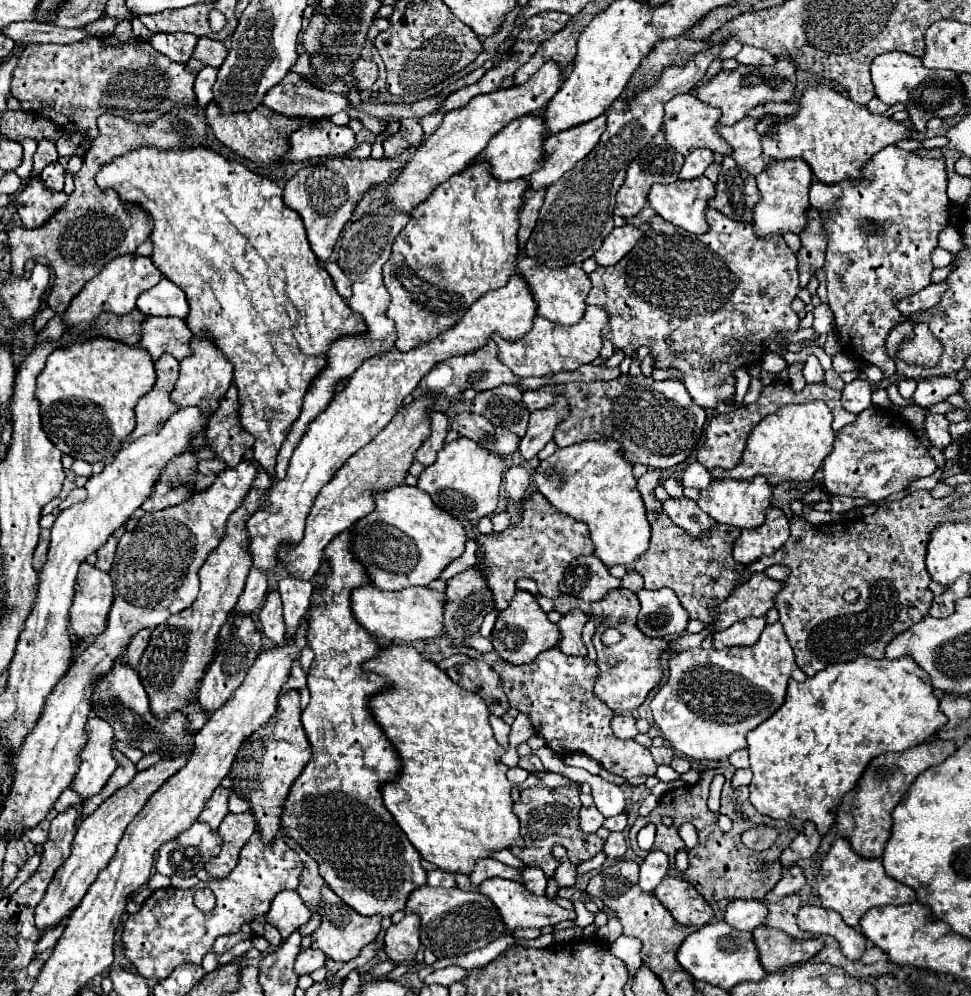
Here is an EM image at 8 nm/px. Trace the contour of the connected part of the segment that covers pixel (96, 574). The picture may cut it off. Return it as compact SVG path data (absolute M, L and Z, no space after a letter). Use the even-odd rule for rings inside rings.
M83 562L75 582L75 594L71 606L73 634L81 640L101 634L113 602L113 582L109 574Z

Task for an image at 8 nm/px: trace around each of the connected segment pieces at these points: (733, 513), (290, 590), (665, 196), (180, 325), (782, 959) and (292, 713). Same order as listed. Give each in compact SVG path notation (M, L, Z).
M757 476L753 480L717 480L713 486L701 490L697 504L715 522L737 528L757 528L763 524L765 512L771 506L771 486L763 476Z
M287 576L287 578L279 580L279 592L281 592L281 600L283 600L287 638L291 638L295 634L299 622L305 618L305 614L309 610L313 584L307 580L297 580L295 576Z
M699 176L697 180L677 180L673 184L655 184L649 190L649 204L653 206L653 210L665 218L667 222L685 228L687 232L693 234L703 234L707 232L707 222L705 222L705 208L707 208L707 200L715 194L715 184L707 178L707 176Z
M143 316L141 320L141 348L145 348L155 360L163 354L163 352L169 352L173 354L173 358L177 360L183 360L185 356L189 356L189 340L191 340L191 330L187 328L185 320L181 318L165 318L165 316Z
M757 926L751 936L759 950L759 960L765 972L775 972L783 966L807 962L823 948L823 942L819 938L795 940L789 938L783 930L769 926Z
M291 690L279 696L279 714L269 722L269 738L247 738L231 766L229 778L233 780L233 792L249 802L249 810L257 820L261 840L273 840L281 828L281 812L285 796L301 774L301 768L309 762L311 744L307 740L305 728L301 724L299 692Z

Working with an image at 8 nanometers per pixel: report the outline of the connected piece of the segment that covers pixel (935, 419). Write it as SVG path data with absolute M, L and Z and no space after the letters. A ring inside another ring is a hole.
M927 414L927 420L925 420L925 432L927 432L927 438L929 442L935 446L935 448L945 448L953 438L951 434L947 432L947 426L949 422L945 420L943 414Z

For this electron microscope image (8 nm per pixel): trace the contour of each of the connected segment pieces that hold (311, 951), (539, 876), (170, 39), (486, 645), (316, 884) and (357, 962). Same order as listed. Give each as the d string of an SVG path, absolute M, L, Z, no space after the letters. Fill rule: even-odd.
M303 948L295 960L295 972L299 976L303 974L311 974L313 970L321 968L325 964L325 954L321 950L315 948Z
M525 866L519 870L521 872L521 878L523 878L523 886L529 888L529 892L533 894L545 894L545 886L547 886L547 876L539 870L539 868L531 868L531 866Z
M175 32L175 34L151 34L147 42L161 54L169 56L173 62L185 64L191 58L191 52L195 48L197 36L187 32Z
M480 633L473 634L473 636L467 636L465 642L469 647L473 647L481 653L493 650L493 645L490 639L482 637Z
M283 836L285 844L295 850L299 854L299 858L303 860L303 872L301 872L301 878L299 878L299 892L301 892L301 898L317 912L319 910L319 900L321 900L321 888L327 886L325 880L321 878L319 874L319 868L317 868L317 862L301 848L297 848L295 840L289 838L289 836Z
M381 930L381 932L379 932L379 936L377 936L377 940L375 940L375 942L371 942L371 944L367 944L367 946L361 950L361 954L359 954L355 960L351 960L349 964L351 964L353 968L367 964L367 962L377 954L377 950L383 946L383 936L385 936L385 930Z

